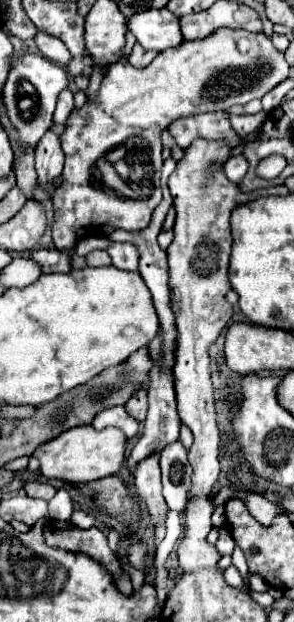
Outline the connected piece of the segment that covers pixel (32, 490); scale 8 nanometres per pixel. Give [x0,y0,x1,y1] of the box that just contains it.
[23,479,55,501]

